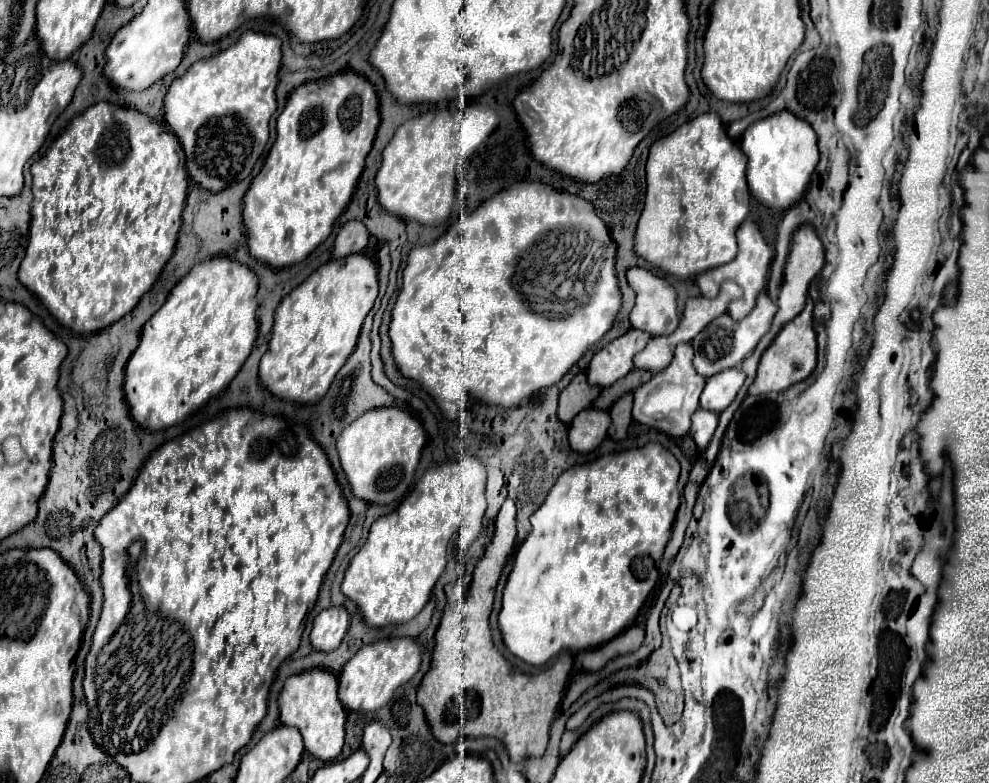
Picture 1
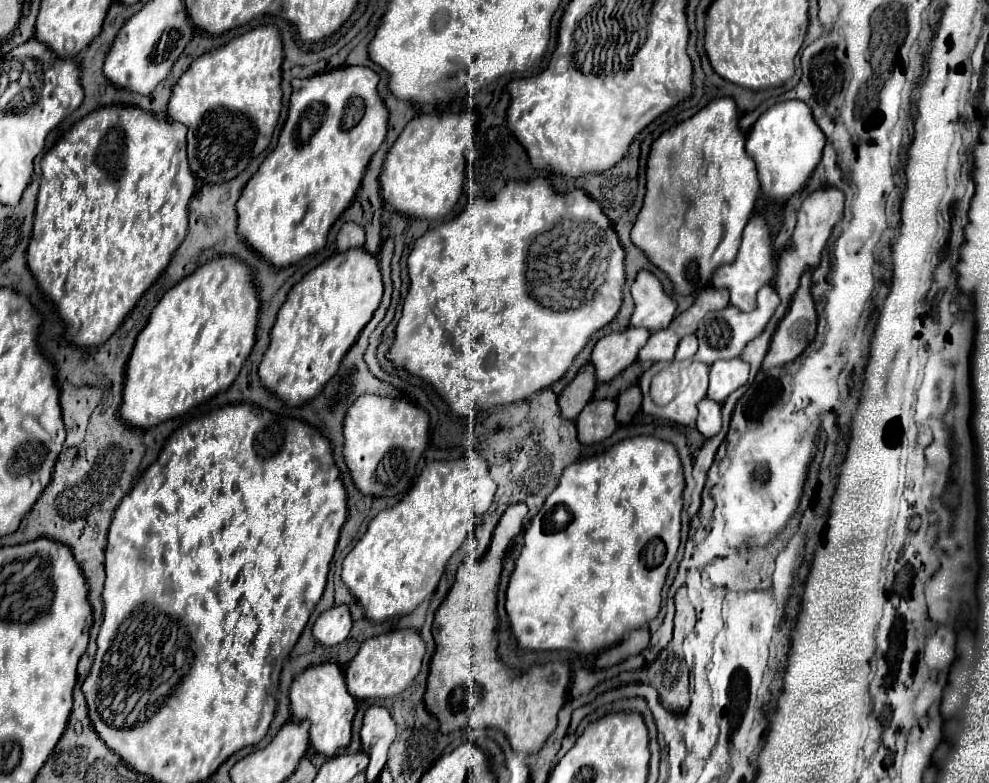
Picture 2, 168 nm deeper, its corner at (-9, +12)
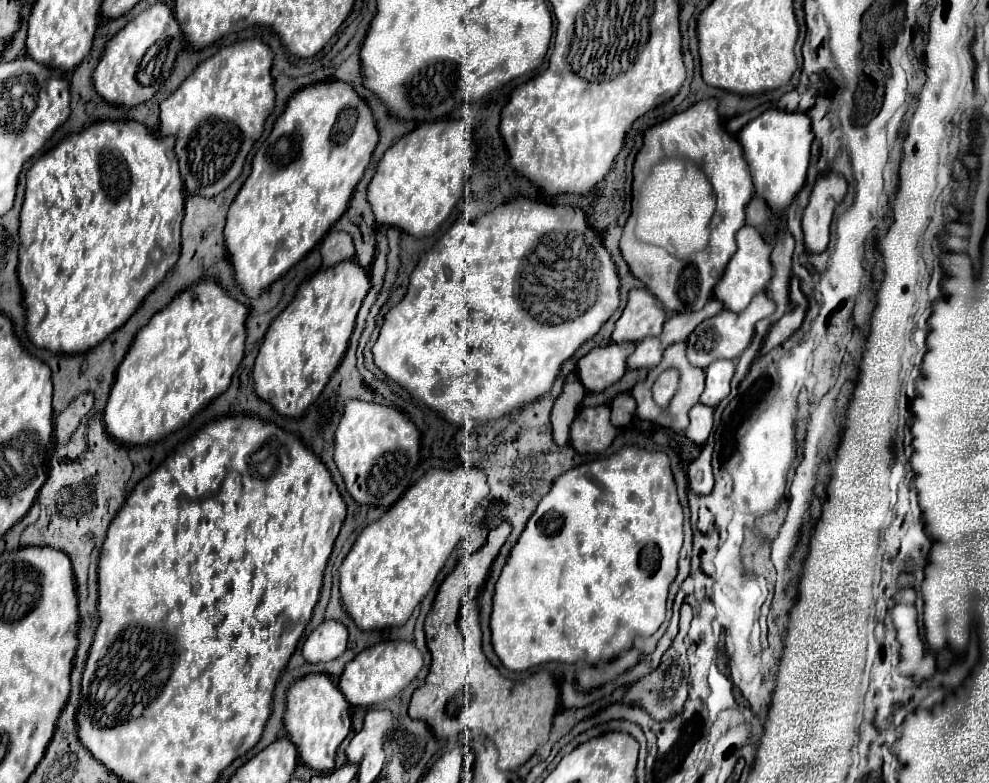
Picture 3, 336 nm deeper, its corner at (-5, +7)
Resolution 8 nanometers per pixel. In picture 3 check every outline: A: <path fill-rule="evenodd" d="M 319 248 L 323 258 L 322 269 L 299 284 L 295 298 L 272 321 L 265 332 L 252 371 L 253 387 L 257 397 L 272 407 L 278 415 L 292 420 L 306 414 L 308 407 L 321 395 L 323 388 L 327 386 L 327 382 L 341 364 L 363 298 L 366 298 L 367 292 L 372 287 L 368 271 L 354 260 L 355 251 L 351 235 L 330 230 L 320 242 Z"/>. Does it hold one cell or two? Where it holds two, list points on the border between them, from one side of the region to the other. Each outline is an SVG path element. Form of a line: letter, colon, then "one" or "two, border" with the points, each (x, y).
A: two, border (353, 259), (342, 260), (333, 266), (322, 268)

